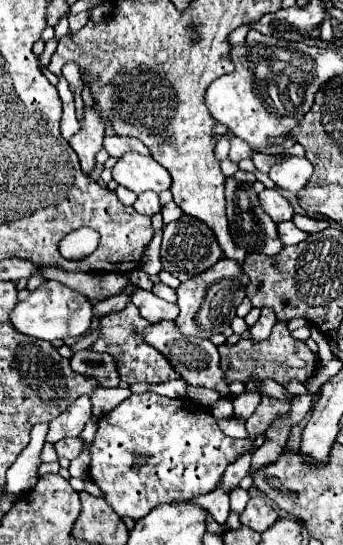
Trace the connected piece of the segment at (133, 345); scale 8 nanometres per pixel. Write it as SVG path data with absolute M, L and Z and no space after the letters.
M128 303L124 311L112 313L108 317L100 319L100 325L98 325L100 337L88 349L96 351L96 353L112 355L114 361L118 363L120 379L126 381L128 385L132 385L132 383L166 383L166 381L178 379L180 375L172 369L168 359L160 351L156 351L152 345L148 345L144 341L144 327L146 325L150 327L150 323L140 315L136 305Z

